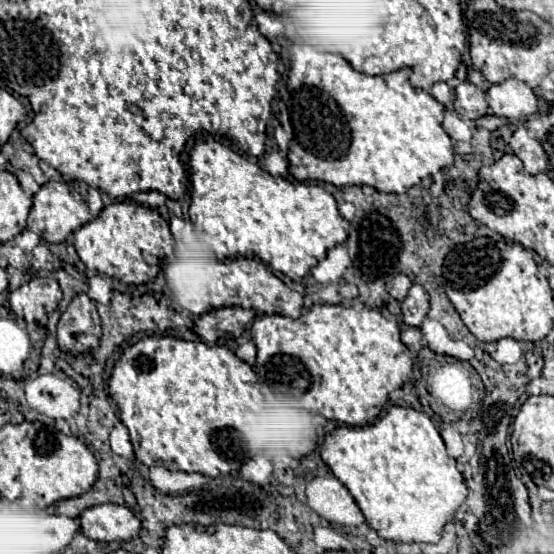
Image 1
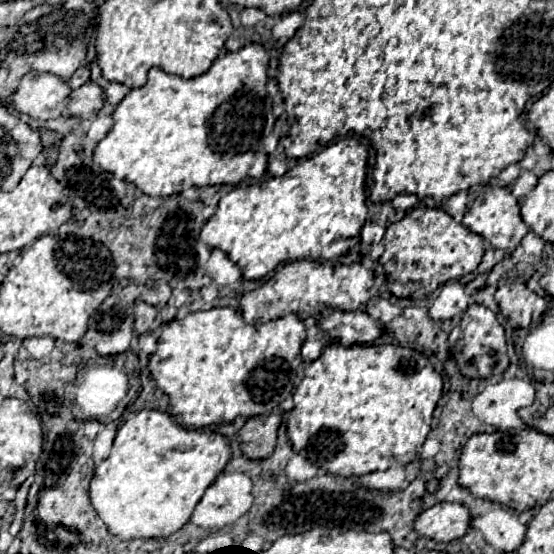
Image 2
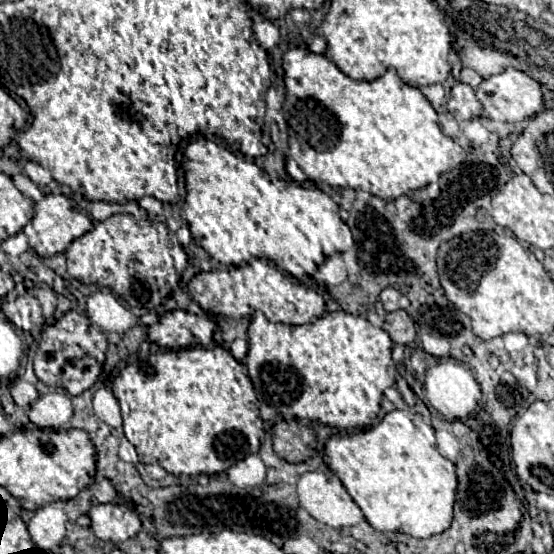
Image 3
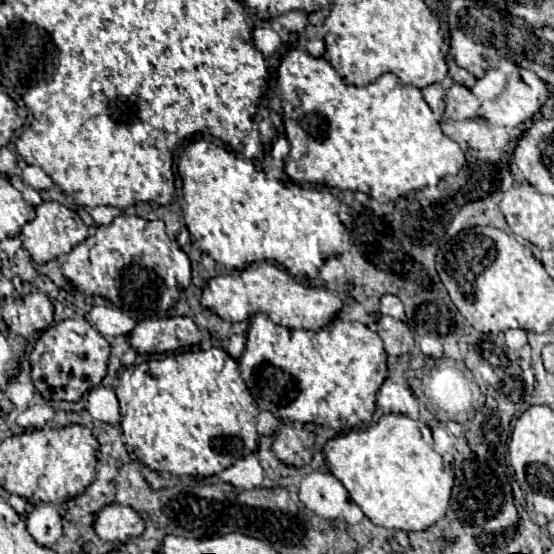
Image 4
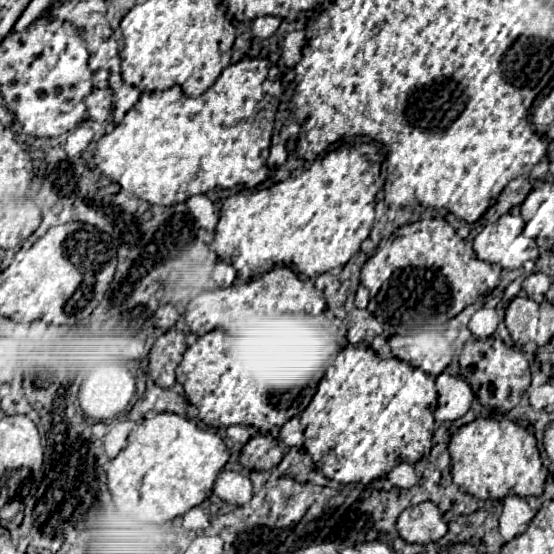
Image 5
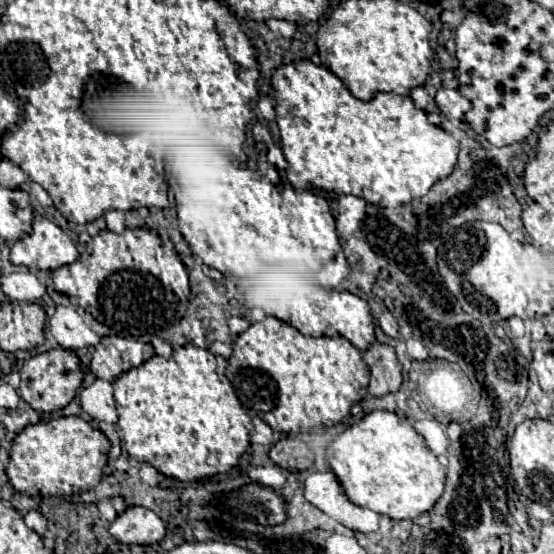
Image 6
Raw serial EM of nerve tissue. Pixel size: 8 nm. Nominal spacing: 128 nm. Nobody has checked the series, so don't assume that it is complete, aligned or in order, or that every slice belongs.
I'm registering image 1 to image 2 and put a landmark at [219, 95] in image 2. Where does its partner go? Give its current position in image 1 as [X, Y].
[334, 95]

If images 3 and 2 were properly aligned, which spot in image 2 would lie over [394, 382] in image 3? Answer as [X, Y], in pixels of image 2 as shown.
[159, 382]

